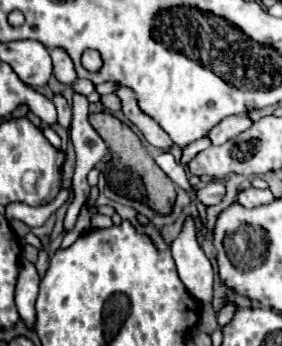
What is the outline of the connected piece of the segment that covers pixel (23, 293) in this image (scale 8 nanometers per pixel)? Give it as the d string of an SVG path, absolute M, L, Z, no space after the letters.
M22 258L22 266L20 266L20 276L18 276L18 286L16 286L16 308L18 314L22 318L22 322L26 324L28 330L36 328L36 298L38 298L38 284L40 278L36 274L36 268L32 262Z

